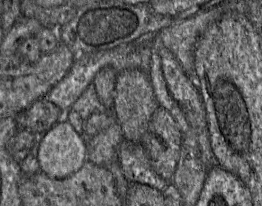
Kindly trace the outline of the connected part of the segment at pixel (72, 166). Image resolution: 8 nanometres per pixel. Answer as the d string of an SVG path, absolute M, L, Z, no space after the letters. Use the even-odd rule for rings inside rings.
M66 120L66 121L59 121L57 122L53 127L51 127L48 131L45 133L35 133L35 134L43 134L43 137L41 139L41 142L39 144L39 150L38 150L38 162L40 165L40 169L42 172L47 174L49 177L54 178L54 179L64 179L78 171L84 162L87 160L87 144L86 144L86 138L84 135L80 135L74 128L73 126Z

